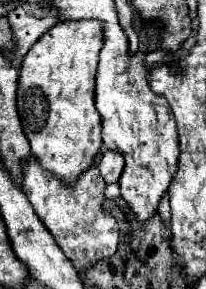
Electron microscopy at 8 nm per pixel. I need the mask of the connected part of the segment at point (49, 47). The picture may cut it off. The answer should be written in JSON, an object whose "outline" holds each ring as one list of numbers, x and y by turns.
{"outline":[[99,20,59,22,37,40,19,70,17,106,31,154,65,184,75,184,103,146,101,116,93,102,101,46,103,24]]}

